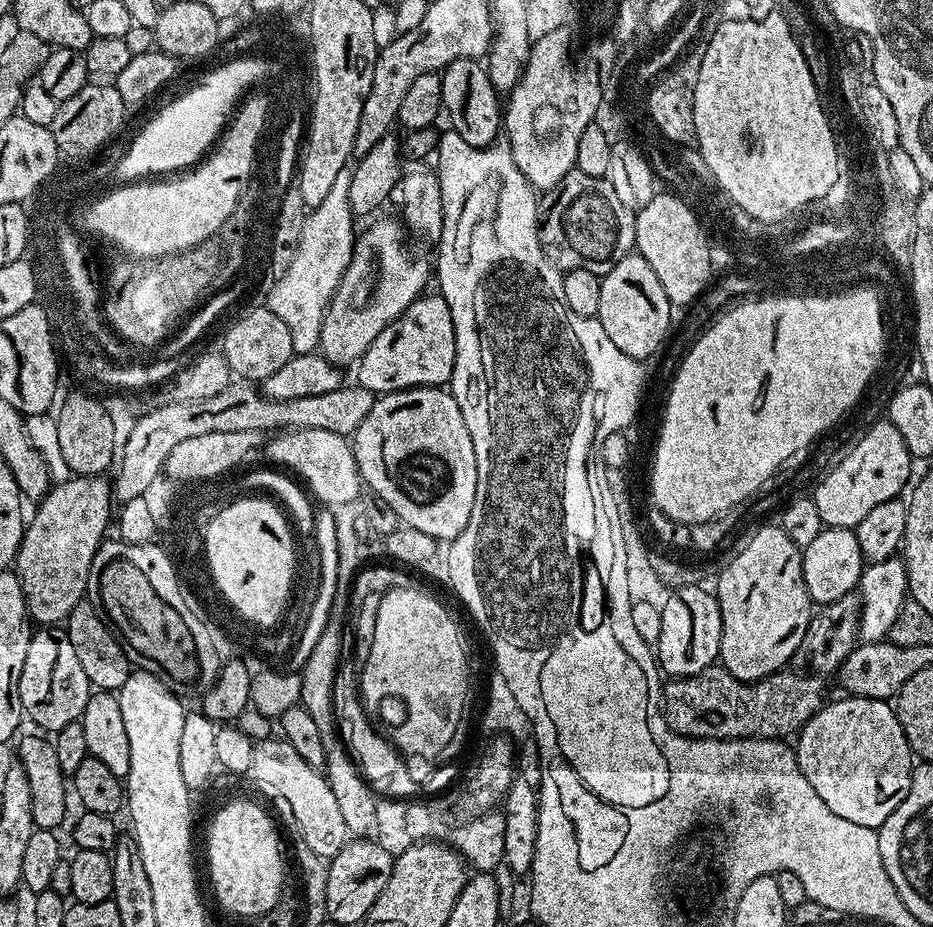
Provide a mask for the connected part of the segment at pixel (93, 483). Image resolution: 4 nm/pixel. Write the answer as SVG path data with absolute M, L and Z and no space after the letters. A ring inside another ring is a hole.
M73 475L57 483L39 501L40 509L33 516L31 513L27 521L14 571L20 577L29 617L37 625L56 626L67 621L70 610L85 599L94 554L105 539L104 531L110 528L114 516L112 485L104 479L103 475Z

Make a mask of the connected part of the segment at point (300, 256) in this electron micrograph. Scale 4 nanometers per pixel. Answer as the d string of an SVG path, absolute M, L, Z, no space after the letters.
M351 167L338 170L338 178L334 178L334 186L330 186L326 198L322 198L322 202L318 202L318 206L305 215L301 238L289 269L266 292L266 307L278 314L286 330L290 330L290 342L296 354L319 349L322 322L328 304L338 290L338 282L342 282L342 274L346 274L346 266L350 266L352 248L358 235L357 229L352 229L351 177Z

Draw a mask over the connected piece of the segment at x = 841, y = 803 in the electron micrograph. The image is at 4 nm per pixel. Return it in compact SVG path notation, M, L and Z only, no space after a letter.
M845 695L844 700L825 703L819 708L794 740L798 766L806 774L806 782L814 786L818 798L846 822L858 822L858 826L880 829L898 810L906 794L910 794L910 782L914 771L914 753L908 744L906 734L896 717L896 709L887 699L875 696Z

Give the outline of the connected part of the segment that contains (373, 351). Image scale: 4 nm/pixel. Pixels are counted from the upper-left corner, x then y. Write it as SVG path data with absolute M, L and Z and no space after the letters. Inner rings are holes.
M421 295L401 316L394 318L394 322L390 322L390 326L386 326L386 330L374 338L374 342L370 342L355 369L355 379L360 387L383 394L403 388L444 386L451 381L454 362L458 359L458 334L454 330L450 306L443 296L428 295Z

